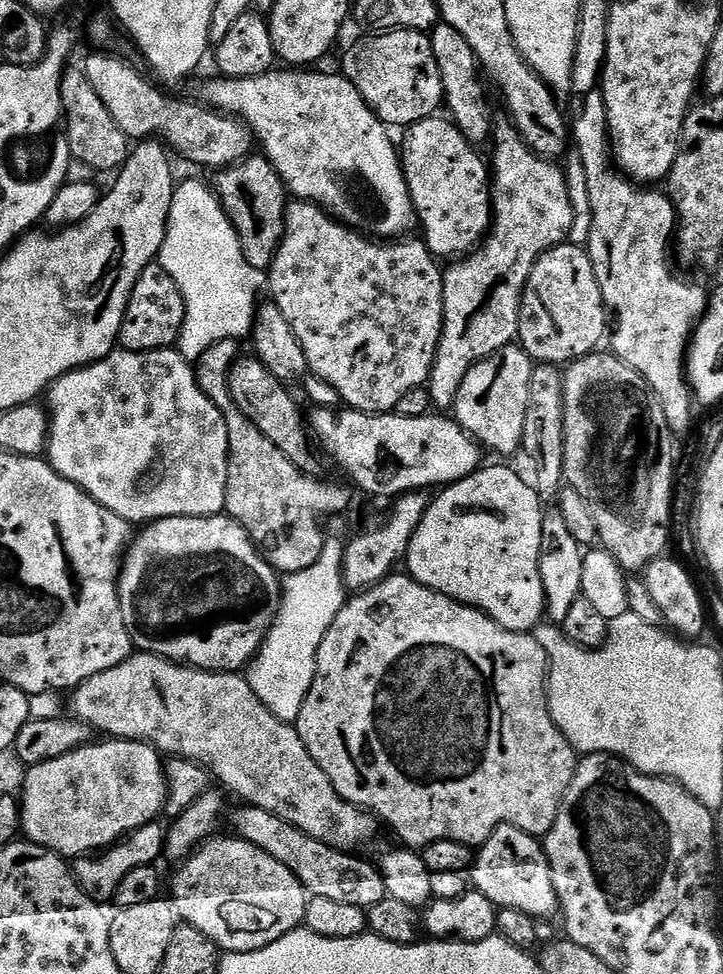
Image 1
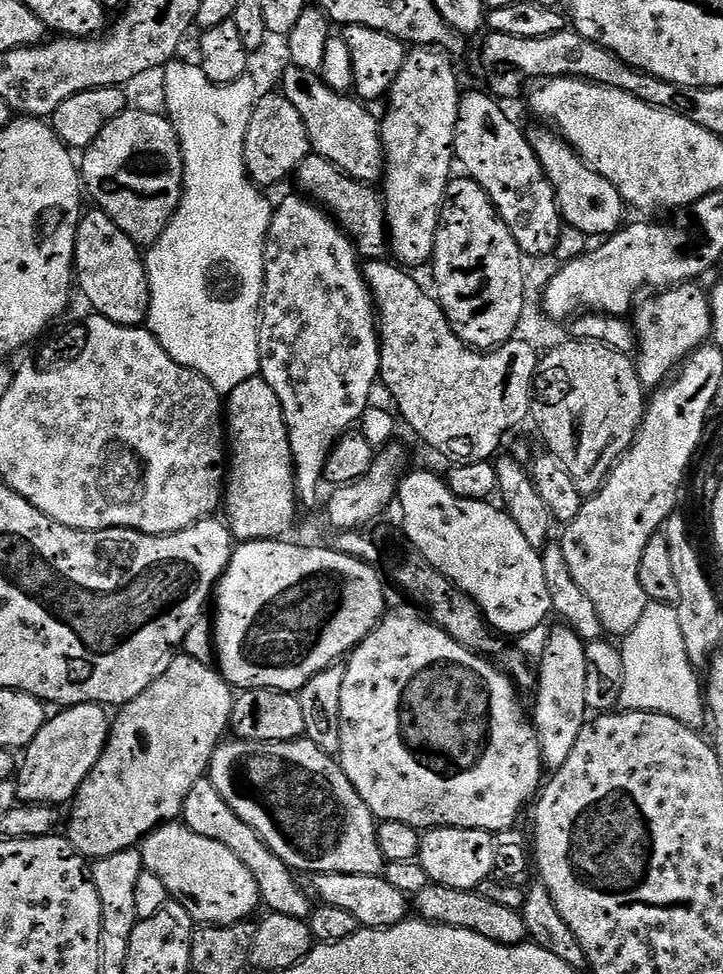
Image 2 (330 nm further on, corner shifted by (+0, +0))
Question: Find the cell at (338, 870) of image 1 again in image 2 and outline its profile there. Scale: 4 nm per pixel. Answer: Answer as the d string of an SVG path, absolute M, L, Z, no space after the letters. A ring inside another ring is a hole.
M207 778L199 780L192 787L190 794L184 800L182 820L190 830L194 830L194 834L202 834L202 838L214 838L214 842L222 842L226 850L234 850L234 854L238 854L238 858L246 862L246 870L254 874L260 887L263 907L265 909L268 907L269 913L299 920L312 915L313 897L309 895L306 888L304 893L303 886L296 881L297 873L284 864L282 858L278 858L278 854L274 854L274 850L266 846L264 839L250 826L246 826L246 822L238 818L238 814L234 814L234 810L230 810L230 806L222 798L222 794L218 794L211 780Z

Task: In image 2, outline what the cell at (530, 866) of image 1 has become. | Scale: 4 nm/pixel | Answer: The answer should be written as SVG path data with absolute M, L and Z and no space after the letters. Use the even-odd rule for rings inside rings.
M429 828L420 837L418 863L424 867L429 881L447 888L476 890L497 867L497 837L477 828Z

